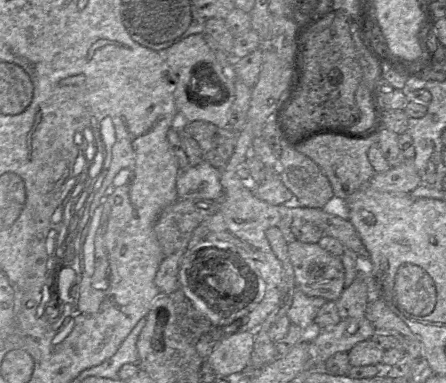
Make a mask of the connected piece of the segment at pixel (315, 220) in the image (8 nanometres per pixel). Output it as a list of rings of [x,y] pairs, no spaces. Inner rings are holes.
[[[250,125],[237,133],[234,152],[221,170],[220,182],[223,194],[220,209],[214,215],[206,218],[193,232],[186,251],[180,260],[179,288],[169,294],[176,308],[177,322],[184,337],[191,343],[197,344],[203,334],[212,331],[221,331],[228,335],[244,331],[256,331],[266,320],[282,299],[284,269],[273,252],[266,237],[269,228],[277,227],[285,235],[289,243],[289,232],[295,220],[302,220],[317,226],[324,235],[339,240],[346,248],[346,252],[353,252],[365,259],[367,251],[354,226],[348,219],[330,214],[323,209],[304,208],[300,206],[272,205],[259,199],[252,189],[244,186],[236,174],[240,165],[245,165],[247,157],[251,154],[254,135]]]

